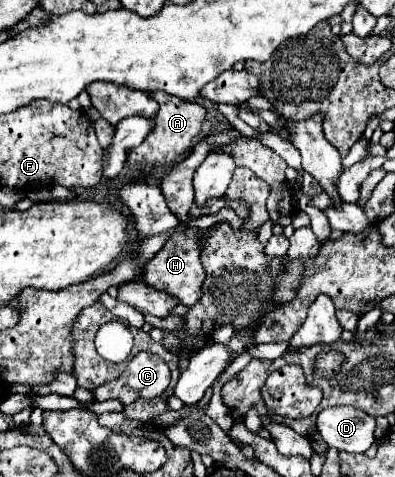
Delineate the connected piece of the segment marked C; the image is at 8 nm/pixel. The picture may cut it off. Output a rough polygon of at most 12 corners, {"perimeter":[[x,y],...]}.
{"perimeter":[[139,352],[125,372],[93,396],[153,399],[169,386],[171,371],[157,354]]}

